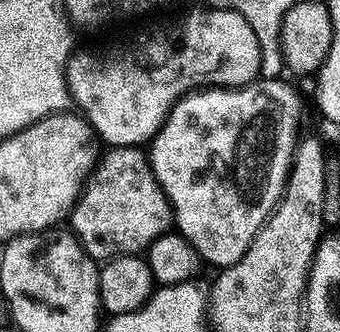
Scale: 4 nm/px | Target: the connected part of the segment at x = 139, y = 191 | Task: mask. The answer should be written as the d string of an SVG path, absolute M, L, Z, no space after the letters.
M113 146L107 152L108 155L103 155L102 161L93 169L82 193L80 199L76 202L76 205L72 207L70 215L70 229L77 238L80 239L80 243L84 245L84 250L92 258L97 260L107 260L115 258L122 254L135 254L139 255L141 252L147 251L148 247L151 246L154 240L158 240L164 234L169 233L174 226L174 211L172 205L168 203L168 197L163 188L158 184L158 180L154 176L152 171L152 163L147 153L143 154L143 149L140 146Z

